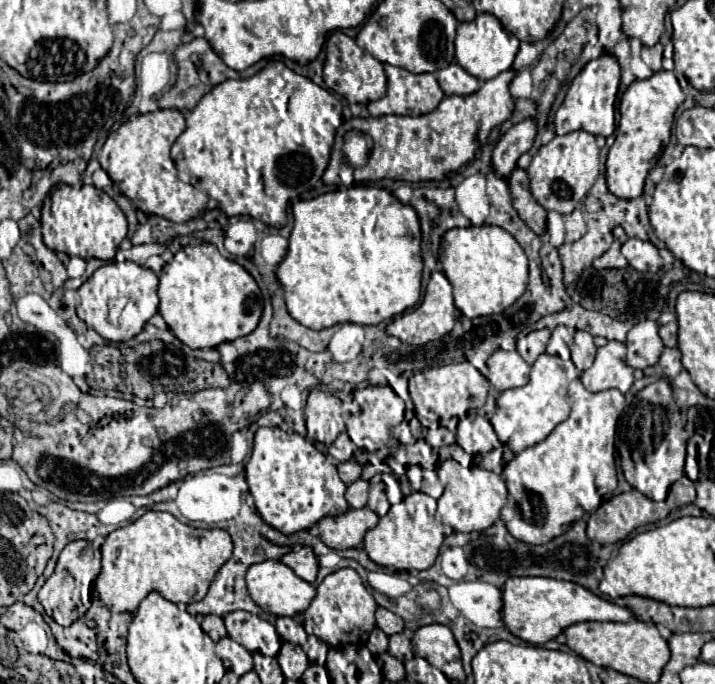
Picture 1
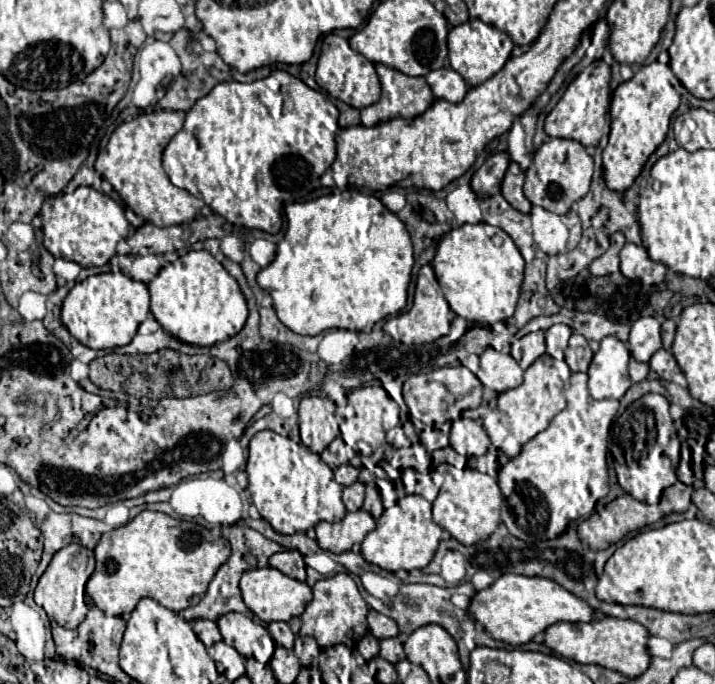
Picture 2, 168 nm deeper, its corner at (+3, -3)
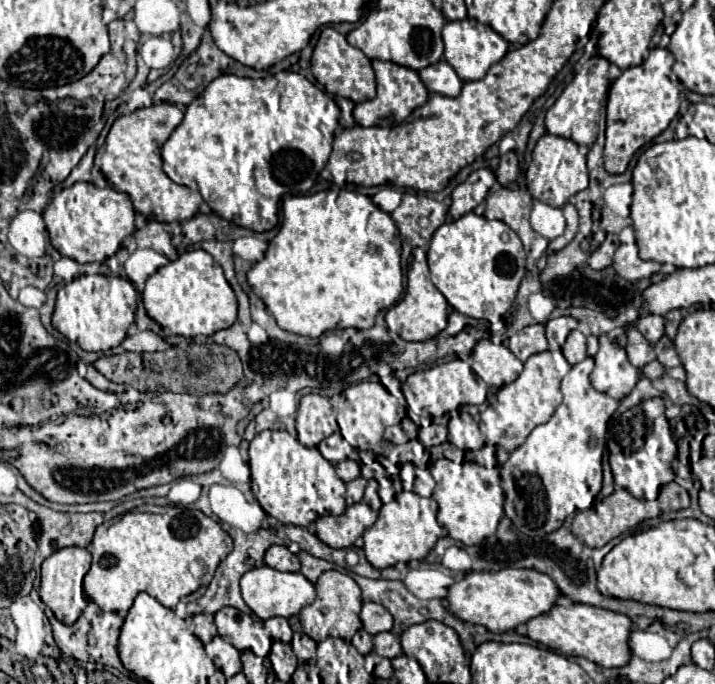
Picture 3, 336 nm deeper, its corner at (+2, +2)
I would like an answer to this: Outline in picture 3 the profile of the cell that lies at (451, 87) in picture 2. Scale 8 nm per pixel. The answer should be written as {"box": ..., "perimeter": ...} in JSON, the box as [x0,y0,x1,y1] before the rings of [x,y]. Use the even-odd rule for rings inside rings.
{"box":[418,60,462,96],"perimeter":[[[440,60],[438,64],[432,64],[420,70],[418,74],[430,92],[436,92],[442,96],[458,96],[462,90],[462,80],[446,60]]]}

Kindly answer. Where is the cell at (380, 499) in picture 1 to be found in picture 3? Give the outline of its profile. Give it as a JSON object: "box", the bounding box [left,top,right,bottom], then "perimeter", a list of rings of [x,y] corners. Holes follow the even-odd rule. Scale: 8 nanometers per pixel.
{"box":[364,480,382,512],"perimeter":[[[368,480],[366,492],[364,492],[364,502],[366,502],[374,512],[380,510],[382,500],[380,500],[380,496],[378,496],[378,482],[376,482],[376,480]]]}

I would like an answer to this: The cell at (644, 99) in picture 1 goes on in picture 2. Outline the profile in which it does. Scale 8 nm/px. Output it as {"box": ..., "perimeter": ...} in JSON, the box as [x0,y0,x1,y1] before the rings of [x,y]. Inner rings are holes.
{"box":[603,63,687,191],"perimeter":[[[649,63],[641,65],[639,71],[625,83],[621,83],[611,97],[609,117],[611,133],[609,143],[603,149],[603,171],[607,171],[607,185],[613,191],[625,191],[633,185],[635,177],[641,173],[649,155],[665,141],[671,115],[679,107],[680,93],[687,92],[675,77],[669,65]]]}

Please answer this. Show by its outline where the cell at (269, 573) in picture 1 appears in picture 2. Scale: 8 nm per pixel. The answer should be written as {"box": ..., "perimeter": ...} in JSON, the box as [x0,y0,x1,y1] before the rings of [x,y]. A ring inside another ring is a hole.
{"box":[239,567,311,623],"perimeter":[[[273,567],[251,569],[251,571],[243,573],[239,586],[245,605],[265,623],[289,621],[291,617],[301,615],[305,611],[305,605],[311,601],[311,589],[307,583],[291,579]]]}

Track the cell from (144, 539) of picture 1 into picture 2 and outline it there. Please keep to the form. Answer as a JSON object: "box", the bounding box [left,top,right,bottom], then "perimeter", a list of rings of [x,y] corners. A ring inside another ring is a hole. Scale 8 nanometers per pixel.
{"box":[85,511,231,615],"perimeter":[[[141,511],[135,519],[131,519],[123,527],[103,533],[93,553],[97,559],[97,567],[93,577],[85,585],[87,596],[105,615],[125,615],[131,613],[137,601],[143,597],[157,599],[157,603],[171,611],[181,611],[189,607],[187,601],[193,595],[203,595],[211,579],[215,577],[217,569],[229,559],[231,545],[223,537],[213,537],[213,533],[207,527],[197,525],[193,521],[173,519],[157,511]]]}

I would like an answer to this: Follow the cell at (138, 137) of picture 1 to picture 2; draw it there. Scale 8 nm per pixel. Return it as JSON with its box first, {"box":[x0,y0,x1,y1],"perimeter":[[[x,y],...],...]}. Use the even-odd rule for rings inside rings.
{"box":[95,111,205,227],"perimeter":[[[153,111],[137,115],[135,119],[121,123],[113,131],[105,151],[101,151],[95,161],[95,171],[113,185],[125,205],[131,207],[135,215],[157,227],[187,223],[195,219],[205,205],[199,197],[193,197],[191,193],[175,187],[161,167],[163,149],[167,147],[171,137],[181,131],[181,127],[183,119],[175,111]]]}

